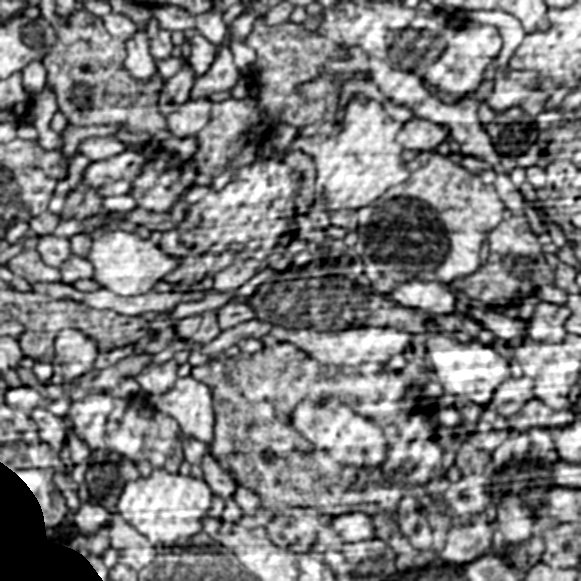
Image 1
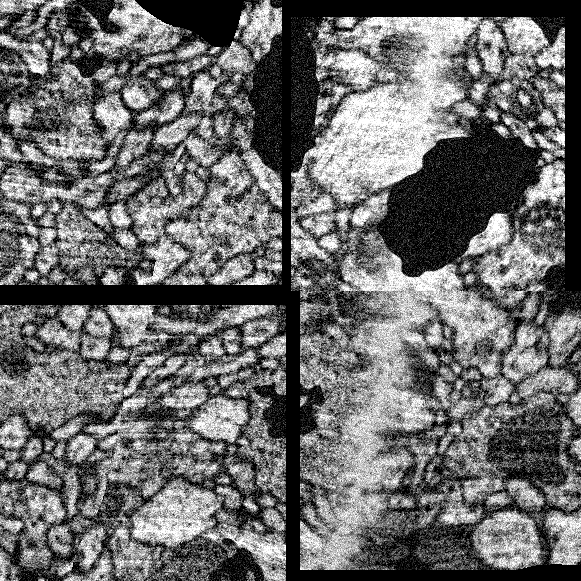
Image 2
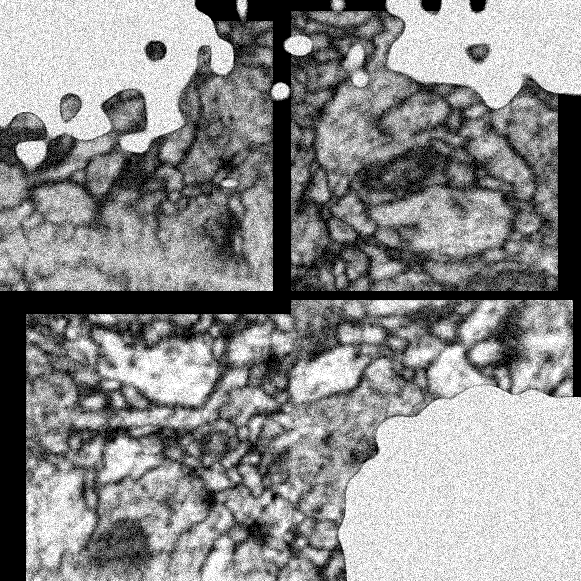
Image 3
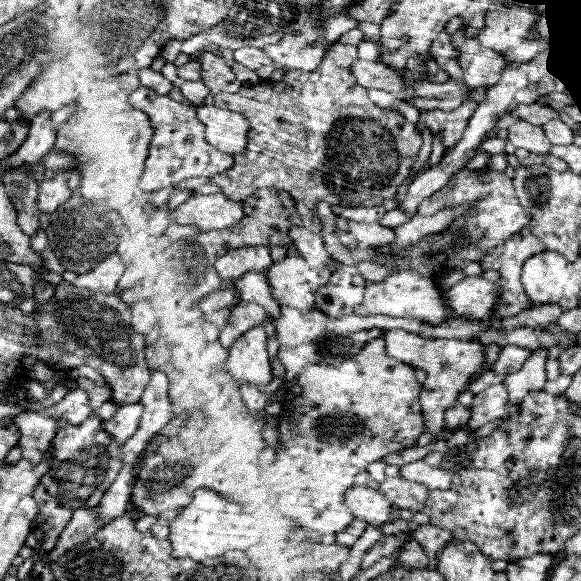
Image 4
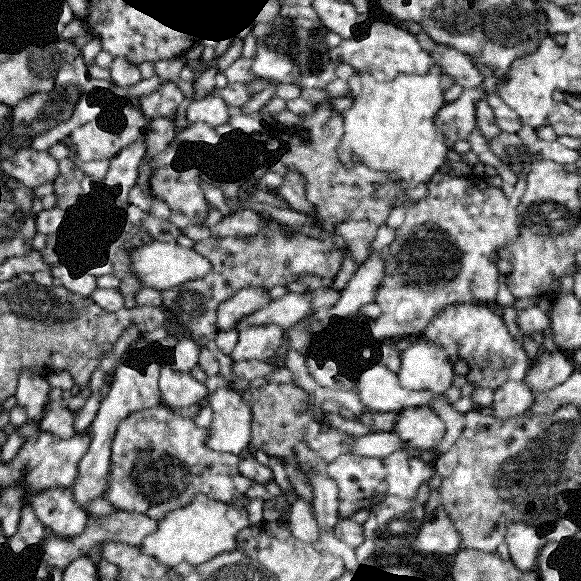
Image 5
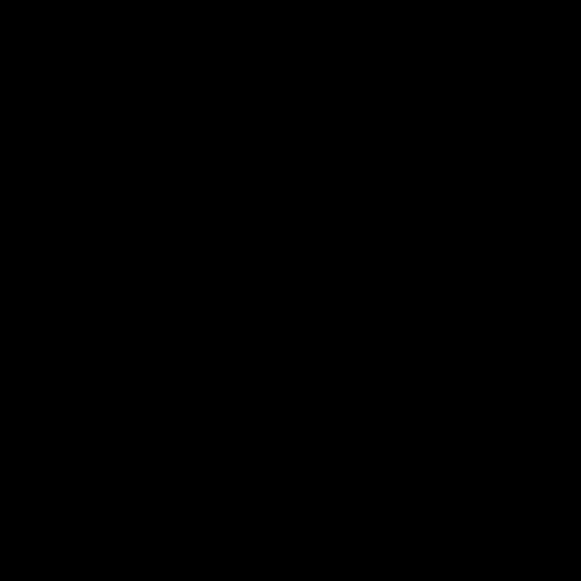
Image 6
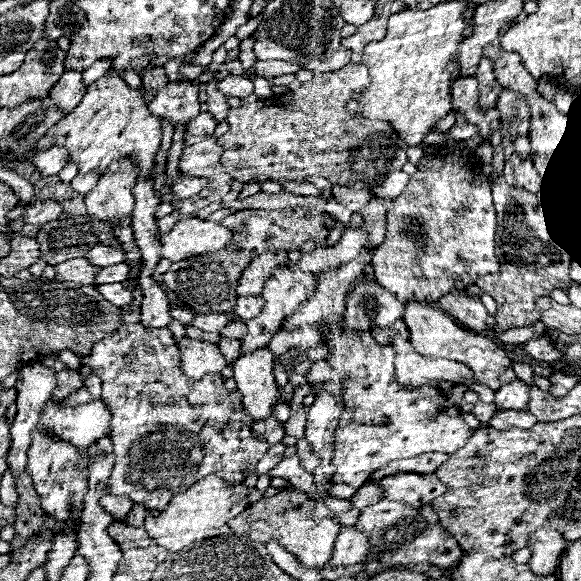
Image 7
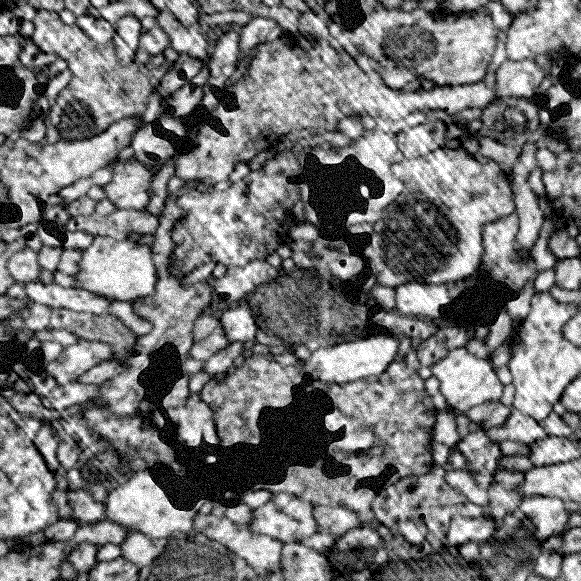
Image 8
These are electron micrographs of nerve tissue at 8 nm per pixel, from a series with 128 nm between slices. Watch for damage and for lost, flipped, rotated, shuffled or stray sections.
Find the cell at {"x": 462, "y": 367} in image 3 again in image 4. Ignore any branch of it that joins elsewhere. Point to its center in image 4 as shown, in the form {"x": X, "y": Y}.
{"x": 403, "y": 295}

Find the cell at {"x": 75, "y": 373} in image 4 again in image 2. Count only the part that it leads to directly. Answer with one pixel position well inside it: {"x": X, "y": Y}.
{"x": 148, "y": 452}

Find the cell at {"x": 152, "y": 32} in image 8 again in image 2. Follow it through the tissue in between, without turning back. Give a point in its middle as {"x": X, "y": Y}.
{"x": 140, "y": 94}

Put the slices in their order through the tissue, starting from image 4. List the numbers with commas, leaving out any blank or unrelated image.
4, 7, 5, 2, 1, 8, 3

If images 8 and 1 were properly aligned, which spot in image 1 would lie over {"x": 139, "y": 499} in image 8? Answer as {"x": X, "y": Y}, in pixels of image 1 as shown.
{"x": 139, "y": 497}

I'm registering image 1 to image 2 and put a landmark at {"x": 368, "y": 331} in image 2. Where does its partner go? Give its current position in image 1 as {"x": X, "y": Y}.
{"x": 344, "y": 336}

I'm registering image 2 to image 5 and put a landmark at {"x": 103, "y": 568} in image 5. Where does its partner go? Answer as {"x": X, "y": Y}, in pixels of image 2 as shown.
{"x": 111, "y": 551}

